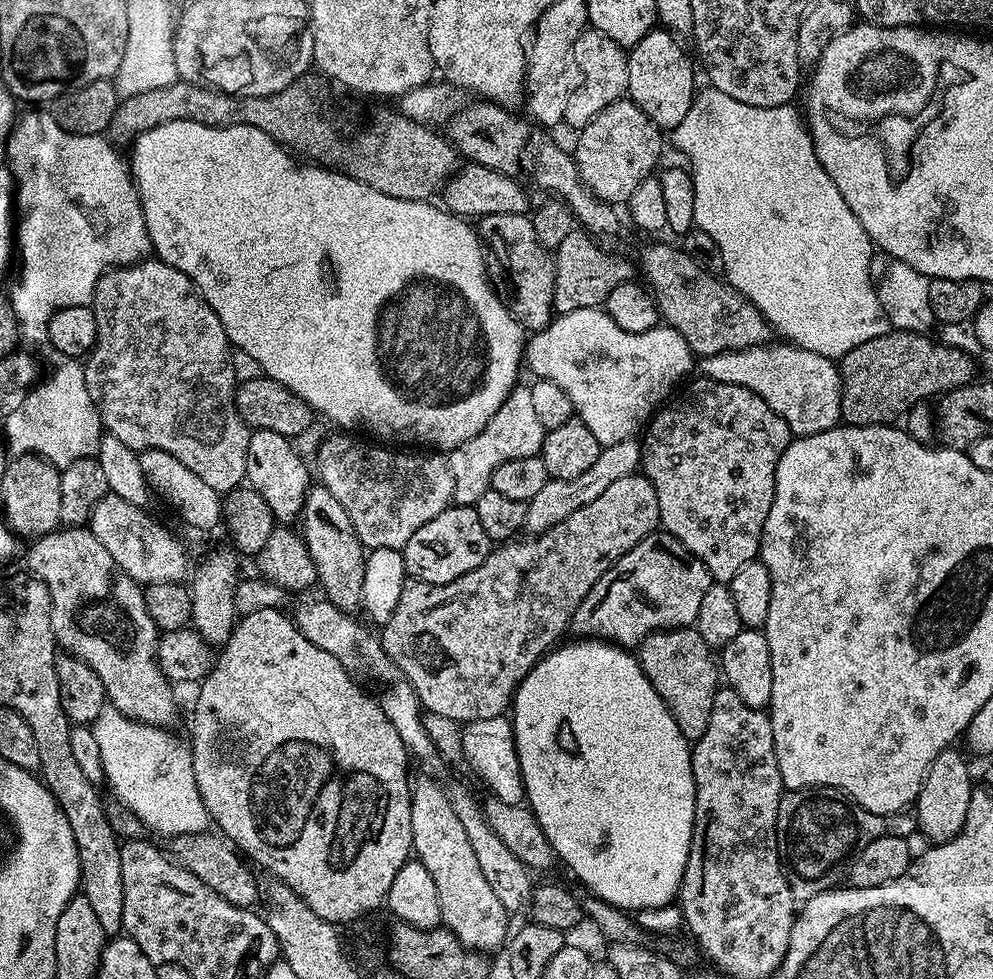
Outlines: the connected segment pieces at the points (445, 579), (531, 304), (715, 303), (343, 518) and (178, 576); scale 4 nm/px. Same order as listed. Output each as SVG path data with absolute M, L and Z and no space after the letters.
M449 506L438 518L430 518L426 526L410 534L410 542L403 548L404 570L411 579L427 584L449 584L454 578L462 578L470 570L482 566L494 541L482 530L478 514L472 506Z
M494 214L493 216L482 216L478 220L478 231L489 249L504 247L504 272L508 275L509 282L512 283L512 300L510 299L512 317L529 333L543 332L554 319L552 303L554 302L556 261L553 253L538 242L538 234L534 234L534 226L527 215Z
M644 244L640 248L640 264L638 260L638 272L642 277L643 283L650 289L652 296L656 300L656 308L659 310L663 323L667 327L678 330L678 334L682 334L682 338L686 338L686 346L690 346L690 350L697 357L703 358L706 356L713 356L714 354L722 354L723 352L729 352L730 350L742 350L743 348L753 348L759 344L767 344L773 339L774 332L770 327L767 320L764 319L763 314L749 302L745 300L741 292L736 291L731 284L728 283L727 279L721 278L719 275L713 274L705 270L701 264L694 262L694 258L690 258L684 253L683 247L677 246L676 248L672 244Z
M321 484L311 485L306 498L304 506L300 515L300 525L302 535L304 537L304 544L310 550L310 558L314 558L316 563L316 578L319 587L324 587L323 595L334 606L338 606L344 612L355 613L362 604L362 578L364 577L364 557L366 549L361 544L356 532L353 529L353 523L346 510L343 509L342 504L330 490Z
M109 494L94 506L90 531L94 538L98 538L98 542L102 542L102 546L106 546L117 569L137 584L147 586L158 582L179 584L187 581L190 568L188 572L188 552L184 549L183 542L178 537L171 536L162 525L155 524L146 513L144 508L126 502L126 498Z

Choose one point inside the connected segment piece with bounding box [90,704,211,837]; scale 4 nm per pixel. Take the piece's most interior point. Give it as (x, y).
(151, 771)

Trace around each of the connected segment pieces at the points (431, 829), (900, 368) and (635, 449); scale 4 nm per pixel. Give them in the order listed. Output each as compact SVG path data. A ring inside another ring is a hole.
M431 775L415 777L412 784L412 805L410 806L410 826L412 827L412 850L415 859L423 862L426 870L430 870L430 878L434 878L434 887L438 889L438 906L440 907L440 924L453 932L464 943L465 948L473 948L475 952L492 954L495 948L503 949L510 935L508 919L510 913L494 894L493 887L486 882L482 869L478 866L477 855L466 838L465 827L458 822L445 785L431 780Z
M889 330L878 338L870 339L868 342L862 342L861 345L851 348L844 356L839 359L838 367L840 369L840 415L841 419L851 427L860 427L862 425L885 424L891 423L892 420L899 416L899 418L907 413L915 404L928 400L928 397L941 396L947 393L950 389L958 389L961 386L971 383L975 377L973 357L960 349L945 346L942 342L936 340L933 342L928 338L929 335L919 332L908 332L904 330Z
M635 439L614 442L601 447L598 462L594 462L594 466L590 466L590 470L578 474L578 478L569 480L549 478L546 486L542 486L542 490L538 490L538 494L534 494L534 498L527 501L528 509L524 528L532 531L532 534L550 530L550 526L562 522L562 518L570 518L570 514L574 514L574 510L582 510L582 506L586 506L586 502L594 502L594 498L598 498L598 494L603 494L613 482L618 482L618 478L637 475L641 464L642 448Z

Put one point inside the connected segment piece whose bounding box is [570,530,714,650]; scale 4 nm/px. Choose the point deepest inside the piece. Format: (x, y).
(658, 584)

